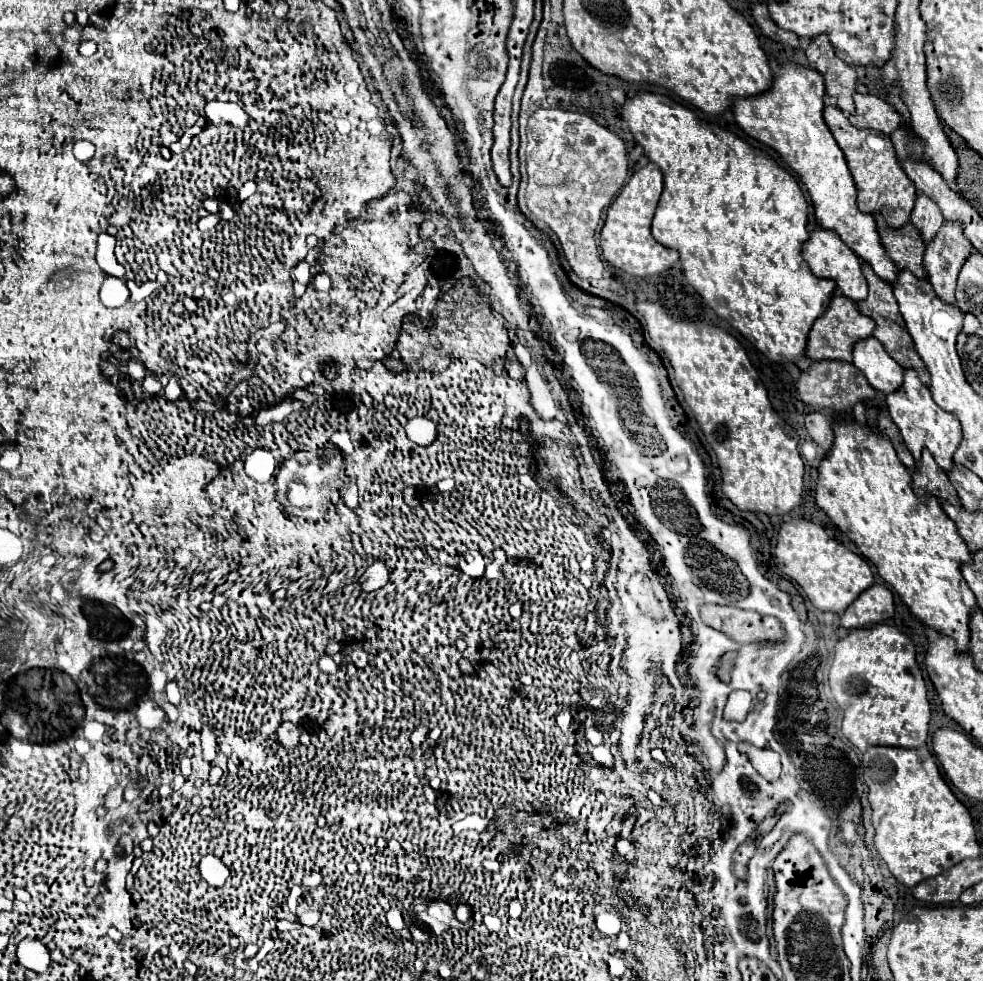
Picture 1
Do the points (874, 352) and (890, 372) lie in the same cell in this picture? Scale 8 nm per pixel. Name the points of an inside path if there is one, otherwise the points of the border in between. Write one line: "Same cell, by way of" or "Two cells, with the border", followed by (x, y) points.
Same cell, by way of (877, 365)

